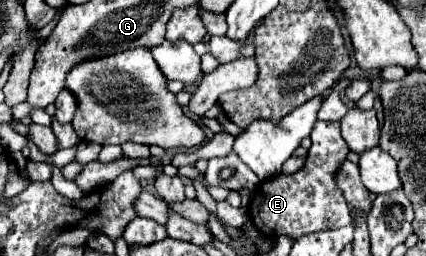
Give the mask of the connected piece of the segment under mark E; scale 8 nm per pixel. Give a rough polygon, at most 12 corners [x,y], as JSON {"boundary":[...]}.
{"boundary":[[316,121],[308,161],[256,189],[262,235],[352,223],[334,183],[348,155],[340,123]]}

